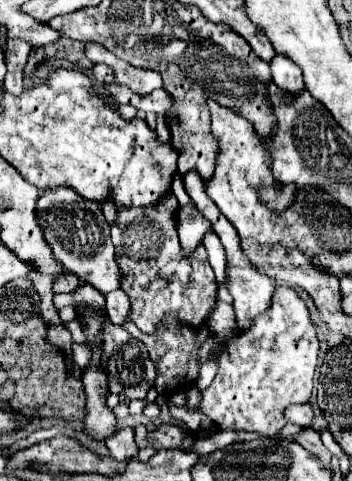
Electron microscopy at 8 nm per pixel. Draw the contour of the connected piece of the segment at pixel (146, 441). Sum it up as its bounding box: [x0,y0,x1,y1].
[135,424,193,450]

